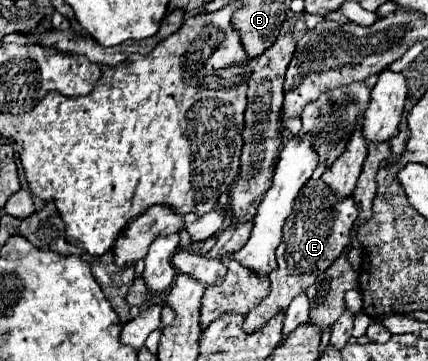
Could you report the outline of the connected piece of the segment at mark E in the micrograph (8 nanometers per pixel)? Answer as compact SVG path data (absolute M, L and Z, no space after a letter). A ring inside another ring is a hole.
M310 178L300 194L294 200L294 212L288 216L284 224L284 236L278 248L278 266L270 274L270 292L266 298L258 302L252 312L244 318L244 332L254 332L262 324L270 320L272 314L286 310L290 300L302 292L306 292L308 284L316 280L318 274L322 274L350 244L350 228L358 218L358 210L354 204L354 198L338 198L332 188L322 182L322 178L314 180Z

